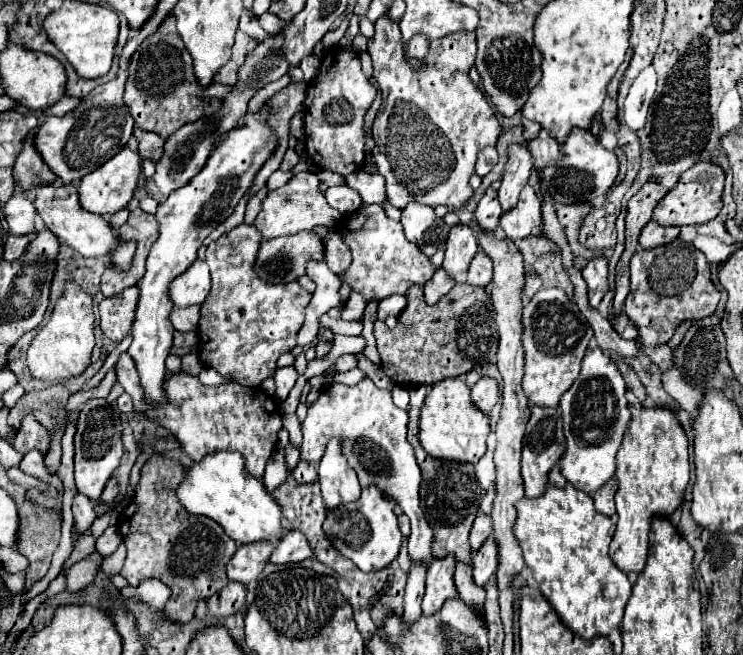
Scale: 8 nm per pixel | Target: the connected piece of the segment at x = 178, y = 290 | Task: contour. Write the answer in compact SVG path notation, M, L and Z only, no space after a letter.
M197 260L179 278L175 278L175 282L171 282L169 298L175 308L201 306L209 290L211 290L211 276L207 264L203 260Z

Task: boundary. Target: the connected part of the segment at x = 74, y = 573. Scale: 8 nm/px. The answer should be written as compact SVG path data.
M95 550L93 554L89 554L89 558L69 566L65 570L67 576L67 592L77 592L81 588L85 588L87 584L93 584L97 578L97 570L103 562L103 556Z

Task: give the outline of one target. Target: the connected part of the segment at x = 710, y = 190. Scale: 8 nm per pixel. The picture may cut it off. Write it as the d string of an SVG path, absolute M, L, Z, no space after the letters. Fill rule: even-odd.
M697 162L687 172L683 172L681 180L673 190L665 194L665 198L657 204L653 212L653 220L661 226L685 226L685 224L705 224L713 220L719 210L723 208L721 194L723 194L725 172L719 164L713 162Z

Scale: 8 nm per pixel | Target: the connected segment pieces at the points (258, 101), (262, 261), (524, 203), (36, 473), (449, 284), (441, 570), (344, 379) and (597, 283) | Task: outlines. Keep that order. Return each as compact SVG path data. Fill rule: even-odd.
M285 74L279 80L271 82L264 86L255 96L250 100L248 104L248 112L257 112L263 104L265 104L270 98L272 98L278 91L289 85L291 82L289 76Z
M303 230L293 236L279 236L261 244L257 272L265 282L295 282L305 274L309 260L323 260L323 238L313 230ZM277 248L277 254L275 254Z
M525 186L519 198L519 204L505 212L499 220L499 226L503 228L505 236L515 240L527 238L535 228L543 224L541 220L541 200L537 198L535 190L531 186Z
M36 449L28 452L19 464L26 473L46 482L58 490L63 490L63 484L56 474L50 474L44 462L44 456Z
M439 268L439 272L431 278L431 282L423 286L427 304L437 304L453 286L455 286L455 280L449 278L449 274L443 268Z
M451 556L433 558L431 566L427 568L427 578L425 578L425 596L423 596L423 614L425 616L439 612L447 598L457 596L453 572L455 572L455 558L451 558Z
M353 368L349 372L343 372L343 374L335 374L331 382L337 382L337 384L345 384L345 386L351 386L351 384L357 384L365 374L359 370L359 368Z
M603 256L591 258L587 266L583 268L583 278L589 286L589 304L593 308L599 306L601 298L609 290L609 280L607 280L607 260Z

